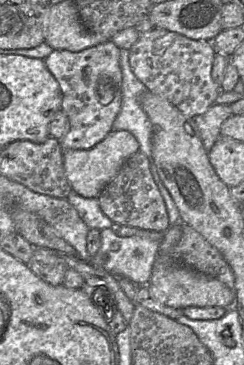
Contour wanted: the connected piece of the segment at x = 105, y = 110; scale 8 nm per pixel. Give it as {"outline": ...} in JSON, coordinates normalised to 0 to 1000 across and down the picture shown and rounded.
{"outline":[[[443,110],[320,142],[230,134],[180,170],[246,233],[250,301],[287,337],[283,356],[242,384],[258,416],[377,405],[459,359],[463,334],[496,299],[504,208],[492,132]]]}

